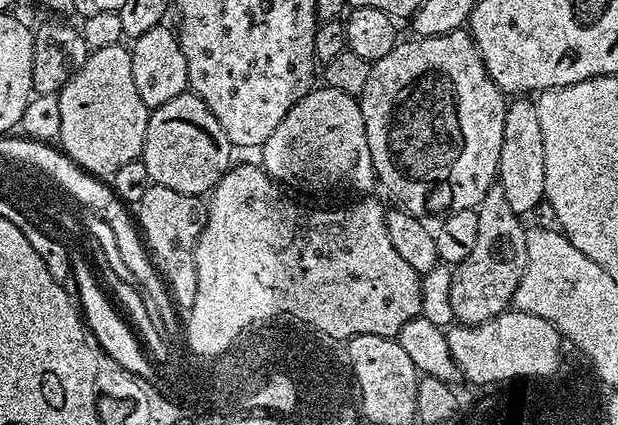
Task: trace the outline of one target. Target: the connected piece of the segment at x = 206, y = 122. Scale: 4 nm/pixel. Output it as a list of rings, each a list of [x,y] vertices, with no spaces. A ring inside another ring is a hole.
[[[186,92],[167,100],[167,104],[156,107],[150,113],[140,161],[145,163],[147,176],[152,185],[175,188],[175,192],[184,194],[205,196],[216,188],[219,180],[231,168],[229,150],[231,151],[231,143],[227,132],[223,132],[223,124],[219,124],[219,120],[211,116],[211,108],[207,108],[203,100],[199,100],[192,92]]]

